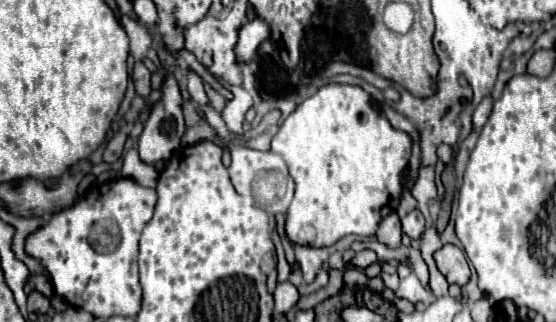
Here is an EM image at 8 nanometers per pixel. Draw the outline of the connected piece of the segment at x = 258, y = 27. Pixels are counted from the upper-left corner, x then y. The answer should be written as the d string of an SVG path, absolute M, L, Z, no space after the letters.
M254 19L242 25L240 29L240 39L236 45L236 55L238 61L252 61L256 57L258 45L270 37L270 29L262 19Z

